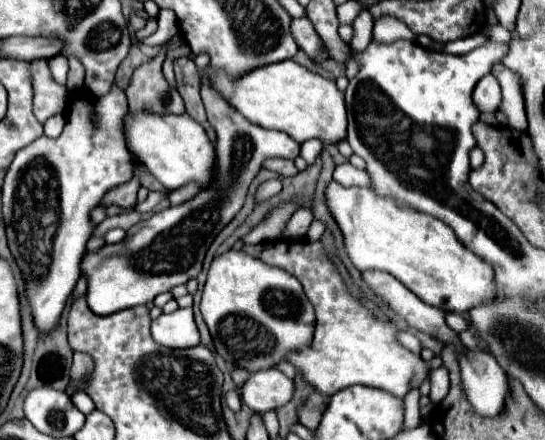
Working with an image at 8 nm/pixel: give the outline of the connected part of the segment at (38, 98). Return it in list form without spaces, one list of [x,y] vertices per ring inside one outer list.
[[[34,60],[30,62],[32,74],[32,88],[34,88],[34,116],[38,122],[46,122],[50,116],[62,114],[66,108],[68,90],[60,86],[52,74],[48,60]]]

